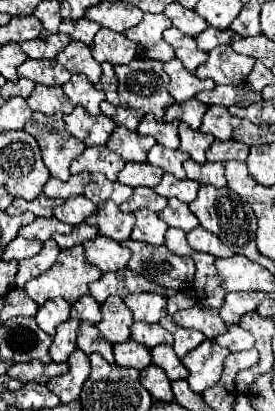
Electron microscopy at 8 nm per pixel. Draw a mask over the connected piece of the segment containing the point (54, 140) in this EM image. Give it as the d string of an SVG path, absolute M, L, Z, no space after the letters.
M34 112L30 122L24 126L28 134L32 134L42 150L42 160L50 174L60 180L70 178L70 162L84 152L84 144L76 138L72 138L66 128L62 114L46 116L40 112Z

